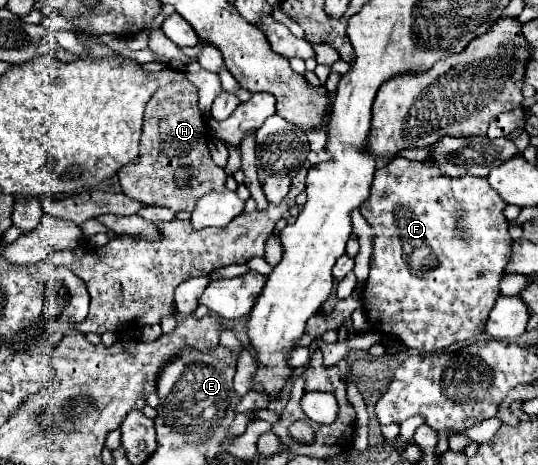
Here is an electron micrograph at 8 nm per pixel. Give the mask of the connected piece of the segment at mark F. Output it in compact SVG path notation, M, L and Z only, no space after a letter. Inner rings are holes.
M394 158L384 168L378 168L374 182L372 182L372 196L368 202L364 202L360 206L362 216L374 226L374 234L376 234L374 252L372 252L372 260L370 260L370 276L366 280L364 292L362 292L362 302L364 302L362 306L364 306L370 328L374 332L386 334L390 338L398 338L408 348L414 348L420 352L444 350L454 342L466 342L466 340L472 340L476 334L480 334L484 328L484 320L488 318L488 312L492 310L492 304L500 296L498 280L502 278L504 268L508 264L508 244L512 242L512 238L508 234L508 220L504 216L504 208L506 208L506 202L500 198L500 194L494 188L490 188L487 177L446 178L438 172L436 166L430 166L424 162L412 162L406 158Z

